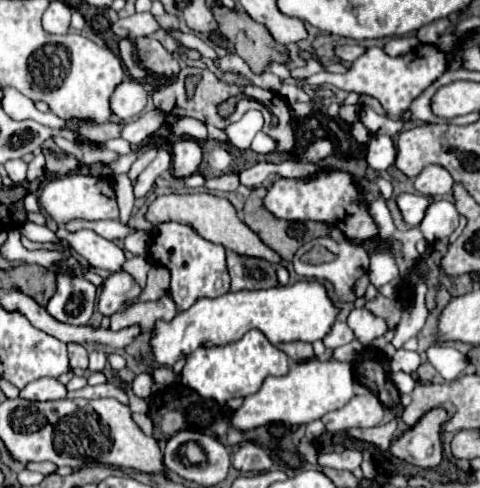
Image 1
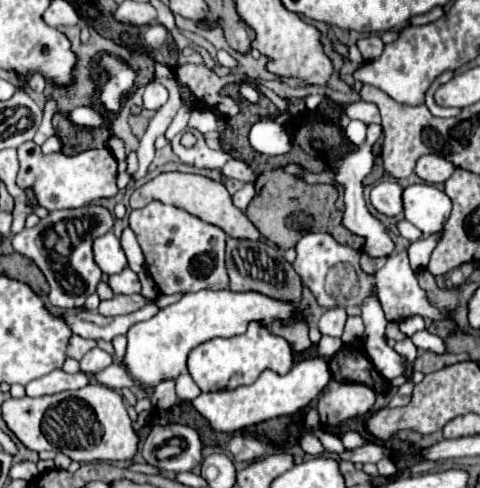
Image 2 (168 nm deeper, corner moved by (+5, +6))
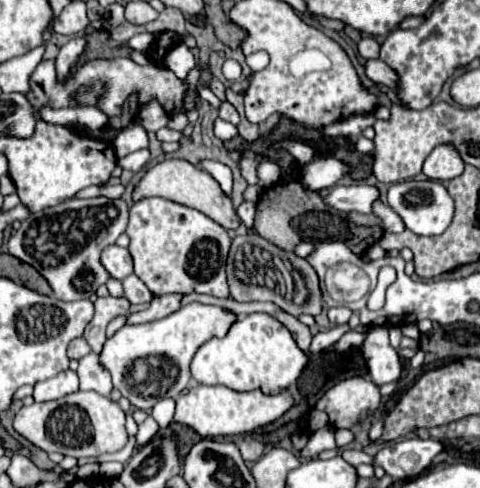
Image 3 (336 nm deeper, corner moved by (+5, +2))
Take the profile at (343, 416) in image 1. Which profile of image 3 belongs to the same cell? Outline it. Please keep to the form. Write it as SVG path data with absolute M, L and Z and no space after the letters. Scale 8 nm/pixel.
M360 375L348 377L330 387L316 403L316 409L326 411L332 427L354 427L362 413L374 413L380 405L380 391L370 379Z

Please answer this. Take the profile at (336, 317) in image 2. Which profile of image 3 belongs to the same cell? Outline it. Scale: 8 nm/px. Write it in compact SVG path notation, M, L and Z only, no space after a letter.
M330 307L328 309L328 319L336 325L342 325L342 323L348 323L352 311L348 307Z

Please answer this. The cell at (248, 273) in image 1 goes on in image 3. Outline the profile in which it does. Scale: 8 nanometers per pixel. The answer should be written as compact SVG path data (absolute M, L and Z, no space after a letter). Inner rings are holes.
M258 233L242 235L232 241L226 271L228 271L230 295L236 301L270 301L294 317L304 313L316 317L322 311L322 291L318 287L318 277L314 273L314 267L306 259L300 259L294 253L278 249L274 243L262 239ZM294 269L302 273L308 287L308 295L296 293Z

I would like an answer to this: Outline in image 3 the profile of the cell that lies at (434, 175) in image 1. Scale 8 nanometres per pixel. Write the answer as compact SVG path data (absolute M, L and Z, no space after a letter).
M438 145L424 161L422 171L428 179L450 181L464 171L464 161L458 153L454 153L454 145Z

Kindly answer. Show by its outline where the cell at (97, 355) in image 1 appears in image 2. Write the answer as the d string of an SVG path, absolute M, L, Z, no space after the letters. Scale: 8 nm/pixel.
M92 349L92 351L88 351L84 357L82 357L82 361L80 361L80 369L82 371L100 371L100 369L104 369L104 367L108 367L112 363L112 355L108 355L106 351L102 351L102 349Z

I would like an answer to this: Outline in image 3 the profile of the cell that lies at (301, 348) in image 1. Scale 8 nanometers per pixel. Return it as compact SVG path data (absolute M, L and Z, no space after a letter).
M278 311L278 313L276 313L276 319L288 327L288 331L292 333L294 341L298 343L298 347L300 347L302 351L308 351L310 341L312 341L310 329L308 329L304 323L300 323L294 315L288 315L288 313L284 313L284 311Z

